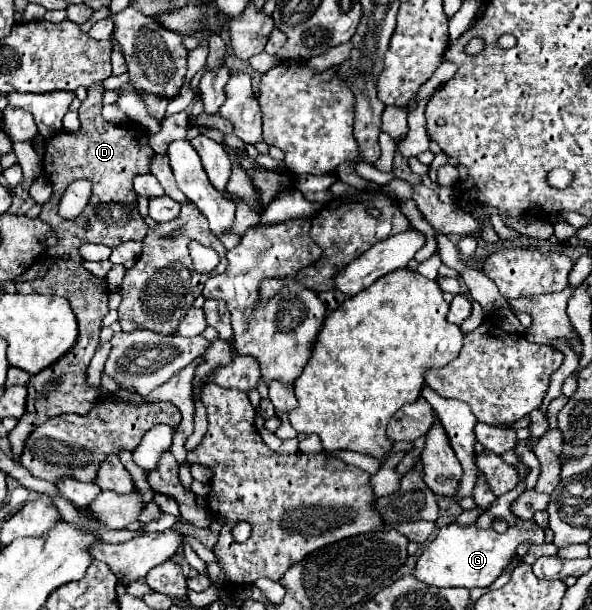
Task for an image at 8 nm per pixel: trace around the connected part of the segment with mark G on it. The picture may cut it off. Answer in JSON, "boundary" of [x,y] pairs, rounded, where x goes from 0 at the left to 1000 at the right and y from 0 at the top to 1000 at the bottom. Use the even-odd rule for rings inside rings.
{"boundary":[[[873,851],[853,874],[836,874],[833,867],[809,867],[802,857],[789,864],[775,857],[758,857],[745,864],[738,880],[718,897],[715,910],[701,926],[701,946],[735,962],[826,962],[860,930],[880,890],[917,890],[917,867],[910,867],[900,851]]]}

